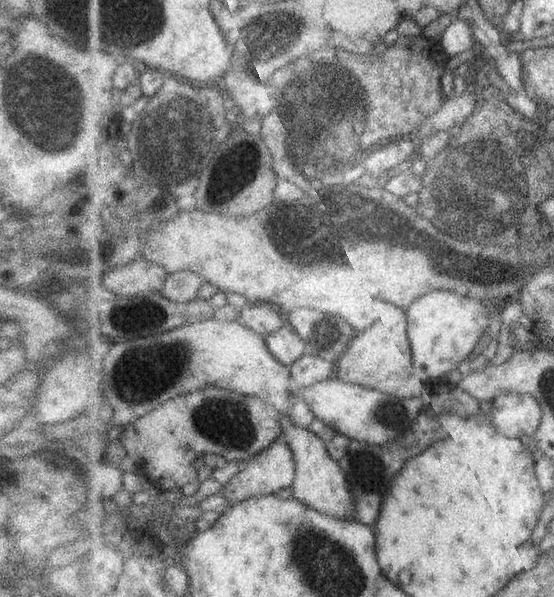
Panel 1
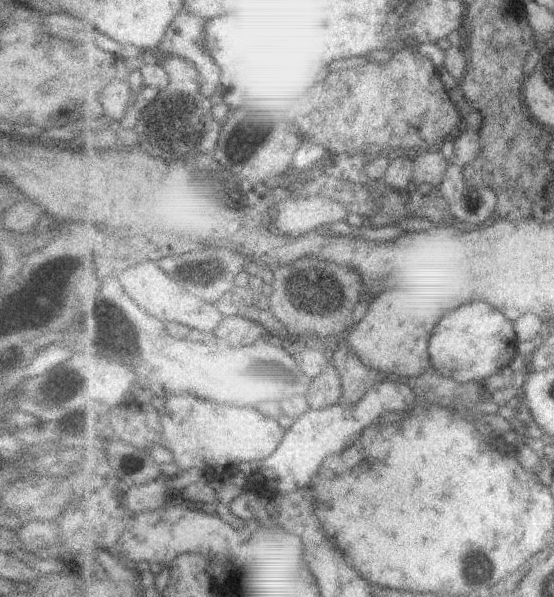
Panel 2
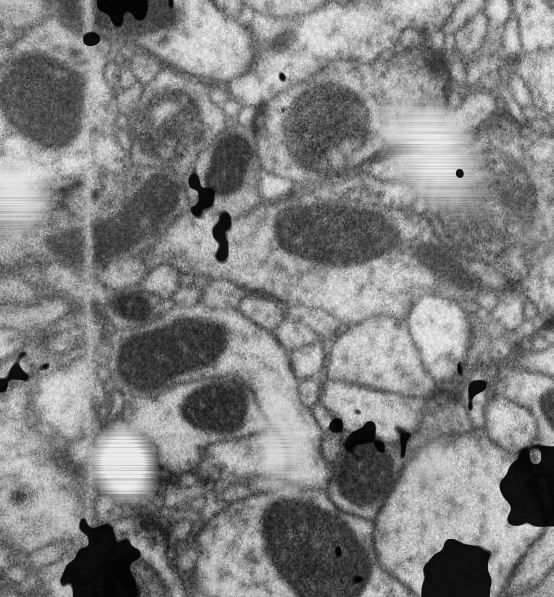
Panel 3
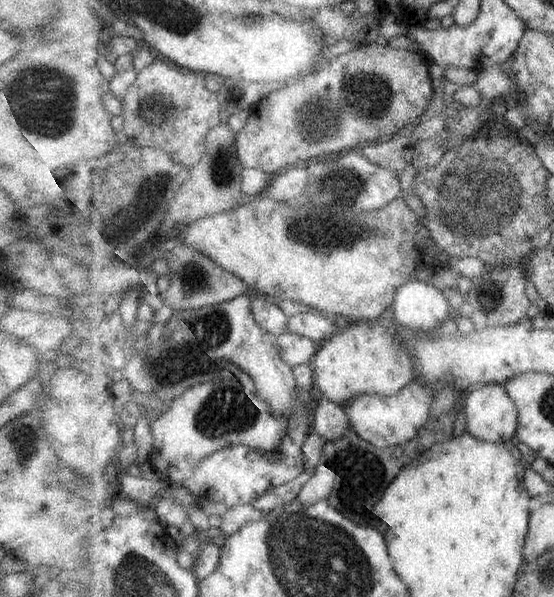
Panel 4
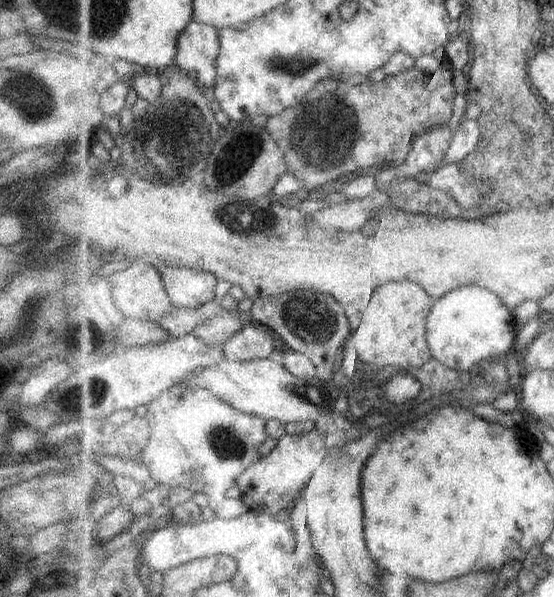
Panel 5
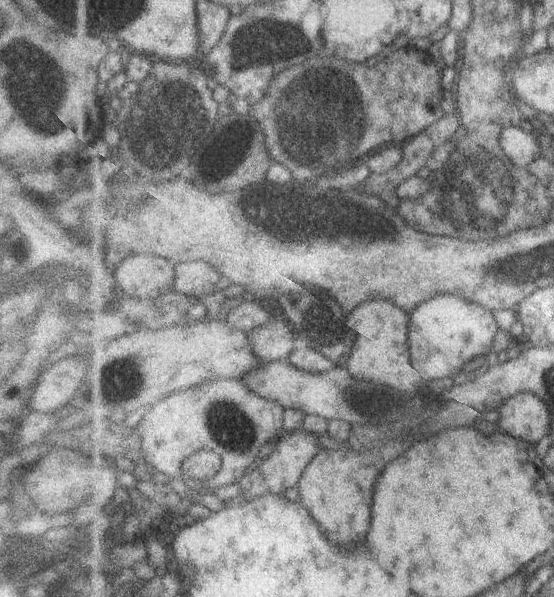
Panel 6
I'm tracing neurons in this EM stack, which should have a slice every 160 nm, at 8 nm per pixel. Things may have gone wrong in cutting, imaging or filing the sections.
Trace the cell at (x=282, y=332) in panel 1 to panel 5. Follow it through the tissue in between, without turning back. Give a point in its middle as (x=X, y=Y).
(x=253, y=343)

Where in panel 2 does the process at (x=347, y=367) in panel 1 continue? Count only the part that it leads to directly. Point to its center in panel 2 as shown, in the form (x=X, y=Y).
(x=395, y=337)

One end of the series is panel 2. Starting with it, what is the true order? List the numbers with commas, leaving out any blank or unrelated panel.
2, 5, 6, 1, 3, 4

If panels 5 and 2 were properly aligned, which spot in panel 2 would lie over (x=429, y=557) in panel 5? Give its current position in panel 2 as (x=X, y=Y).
(x=425, y=569)

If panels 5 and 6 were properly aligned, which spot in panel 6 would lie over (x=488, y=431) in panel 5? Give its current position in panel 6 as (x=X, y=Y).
(x=491, y=448)

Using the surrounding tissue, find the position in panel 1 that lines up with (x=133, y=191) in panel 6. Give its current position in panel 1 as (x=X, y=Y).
(x=131, y=196)

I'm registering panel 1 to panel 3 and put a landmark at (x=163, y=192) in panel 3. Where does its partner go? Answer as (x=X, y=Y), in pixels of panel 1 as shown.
(x=168, y=202)

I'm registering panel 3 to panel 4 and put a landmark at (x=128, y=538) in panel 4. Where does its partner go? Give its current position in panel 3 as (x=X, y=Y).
(x=120, y=528)

